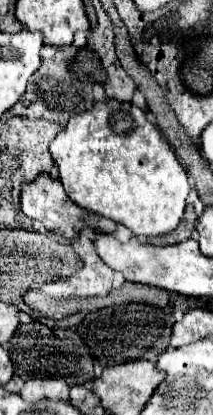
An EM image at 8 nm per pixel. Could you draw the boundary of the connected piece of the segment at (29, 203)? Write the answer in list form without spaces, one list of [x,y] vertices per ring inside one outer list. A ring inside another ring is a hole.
[[[40,173],[40,177],[36,177],[36,181],[24,181],[22,191],[20,191],[20,207],[22,207],[24,215],[28,215],[34,221],[40,221],[48,231],[58,233],[66,239],[74,239],[78,235],[78,231],[86,229],[86,227],[100,231],[100,233],[116,231],[116,223],[112,223],[110,219],[76,207],[74,201],[64,193],[64,187],[60,185],[60,181],[50,177],[48,173]]]

